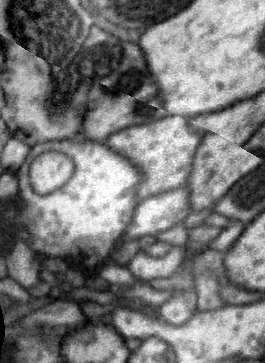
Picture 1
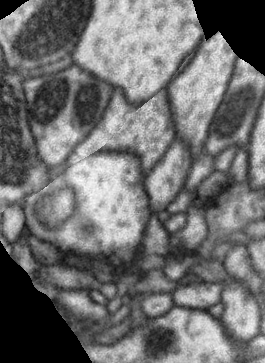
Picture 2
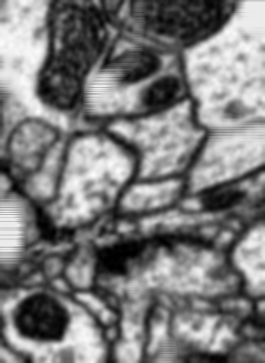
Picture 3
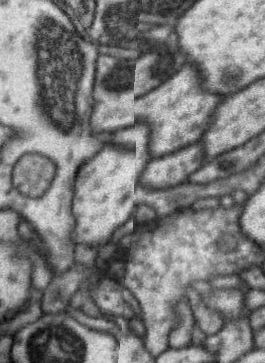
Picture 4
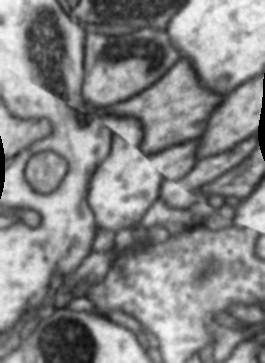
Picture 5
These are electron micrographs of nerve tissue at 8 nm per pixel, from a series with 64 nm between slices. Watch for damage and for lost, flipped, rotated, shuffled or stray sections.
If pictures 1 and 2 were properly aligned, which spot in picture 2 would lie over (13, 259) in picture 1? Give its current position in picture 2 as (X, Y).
(66, 303)

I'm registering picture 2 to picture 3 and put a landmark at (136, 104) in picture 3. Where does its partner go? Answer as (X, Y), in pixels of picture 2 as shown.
(81, 123)

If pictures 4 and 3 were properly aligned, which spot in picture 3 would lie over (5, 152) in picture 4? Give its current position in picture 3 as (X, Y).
(6, 116)

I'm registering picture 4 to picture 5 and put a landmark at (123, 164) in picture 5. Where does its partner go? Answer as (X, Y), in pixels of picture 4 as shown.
(110, 168)

